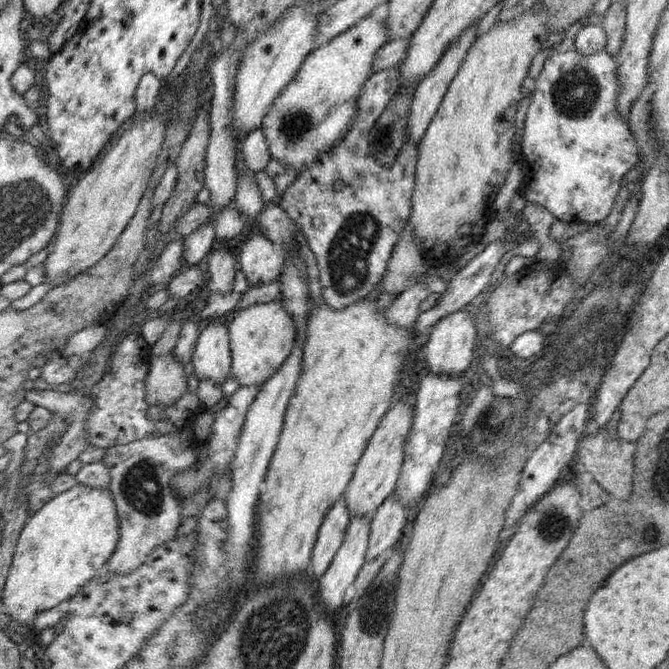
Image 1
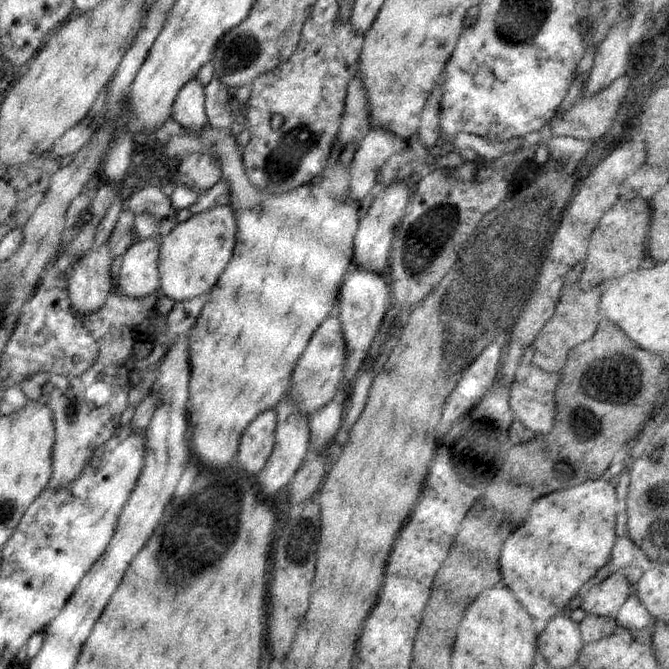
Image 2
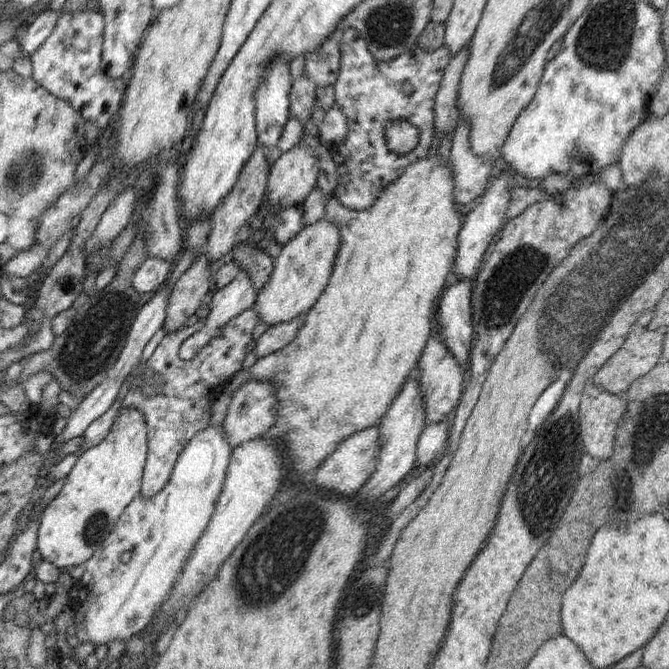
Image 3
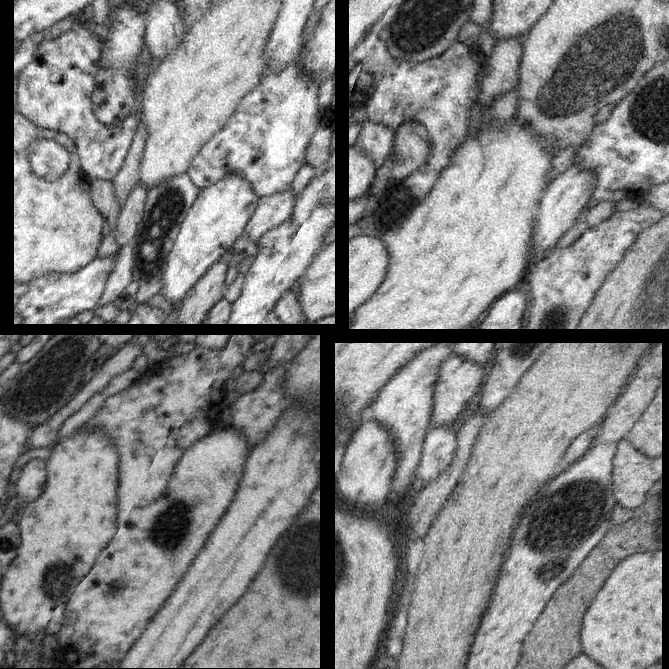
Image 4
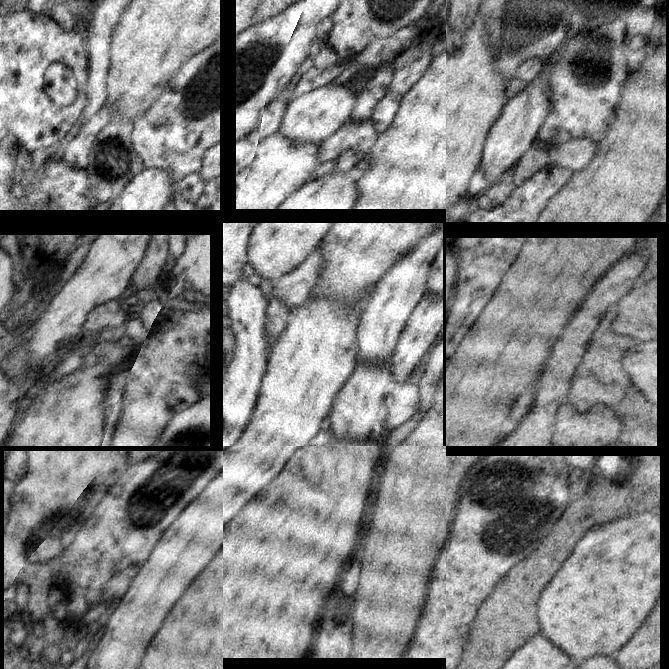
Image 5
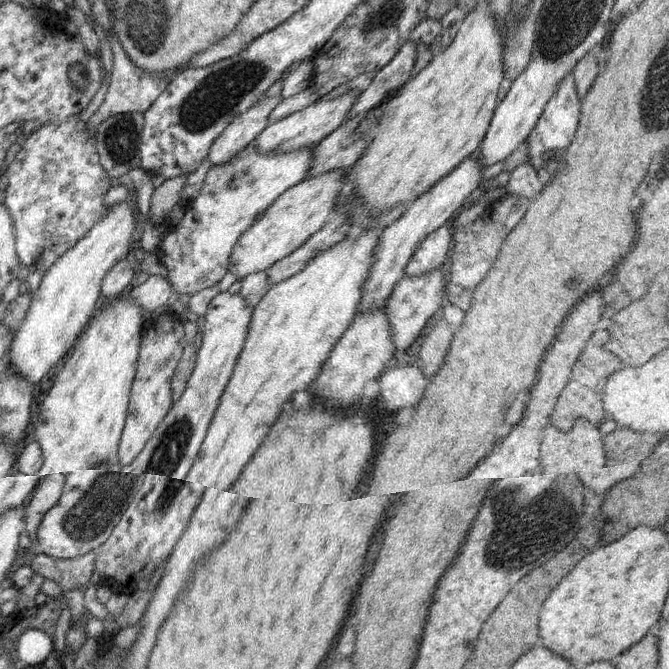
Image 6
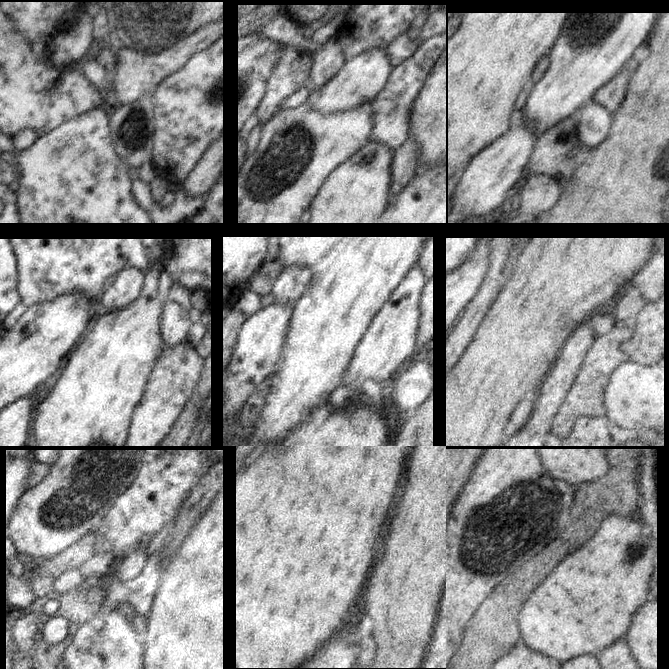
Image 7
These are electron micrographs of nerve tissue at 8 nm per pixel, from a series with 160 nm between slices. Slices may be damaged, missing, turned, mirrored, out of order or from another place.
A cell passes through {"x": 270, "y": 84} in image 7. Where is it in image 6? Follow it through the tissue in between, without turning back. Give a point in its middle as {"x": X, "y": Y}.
{"x": 242, "y": 132}

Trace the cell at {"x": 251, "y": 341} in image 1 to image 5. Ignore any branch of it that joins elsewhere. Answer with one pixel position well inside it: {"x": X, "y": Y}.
{"x": 289, "y": 234}

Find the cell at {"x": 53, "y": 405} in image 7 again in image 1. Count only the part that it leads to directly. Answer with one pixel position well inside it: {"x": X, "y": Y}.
{"x": 62, "y": 546}

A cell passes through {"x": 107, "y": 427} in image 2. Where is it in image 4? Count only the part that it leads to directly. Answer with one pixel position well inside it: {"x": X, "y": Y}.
{"x": 159, "y": 424}

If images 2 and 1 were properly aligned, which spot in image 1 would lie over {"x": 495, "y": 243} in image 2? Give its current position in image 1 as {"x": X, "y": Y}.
{"x": 580, "y": 313}

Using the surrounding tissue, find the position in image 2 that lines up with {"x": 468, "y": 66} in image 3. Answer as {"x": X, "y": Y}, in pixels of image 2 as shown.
{"x": 388, "y": 16}

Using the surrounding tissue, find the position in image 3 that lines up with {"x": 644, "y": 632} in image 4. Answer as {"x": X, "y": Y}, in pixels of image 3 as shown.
{"x": 623, "y": 620}

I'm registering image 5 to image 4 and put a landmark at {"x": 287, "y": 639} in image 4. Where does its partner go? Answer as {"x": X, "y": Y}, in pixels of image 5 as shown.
{"x": 239, "y": 596}

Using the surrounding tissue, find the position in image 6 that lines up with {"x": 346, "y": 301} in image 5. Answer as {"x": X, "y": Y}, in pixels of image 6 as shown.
{"x": 314, "y": 303}

